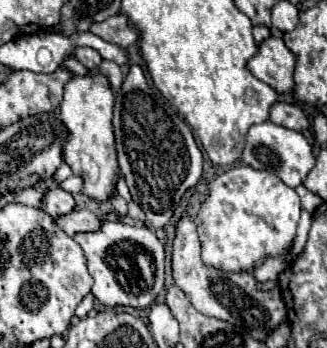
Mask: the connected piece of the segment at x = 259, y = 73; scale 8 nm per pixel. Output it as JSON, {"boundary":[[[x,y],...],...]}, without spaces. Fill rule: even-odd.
{"boundary":[[[269,37],[257,47],[257,55],[247,61],[247,69],[263,83],[279,93],[293,91],[295,55],[285,47],[283,39]]]}

